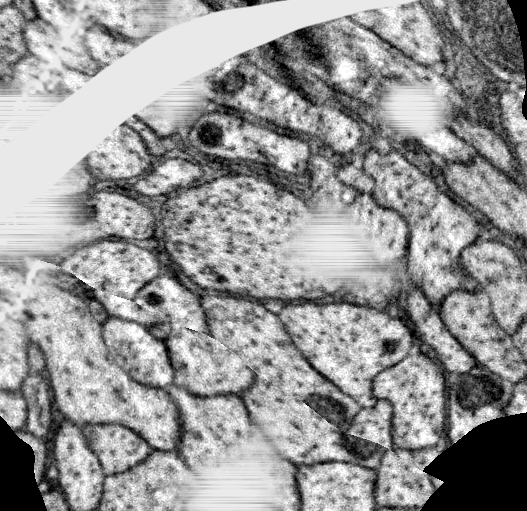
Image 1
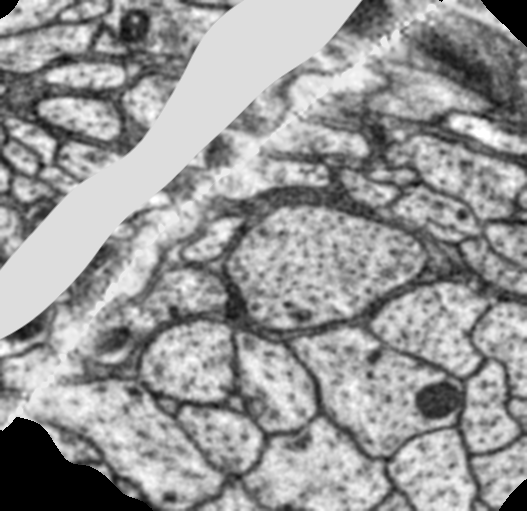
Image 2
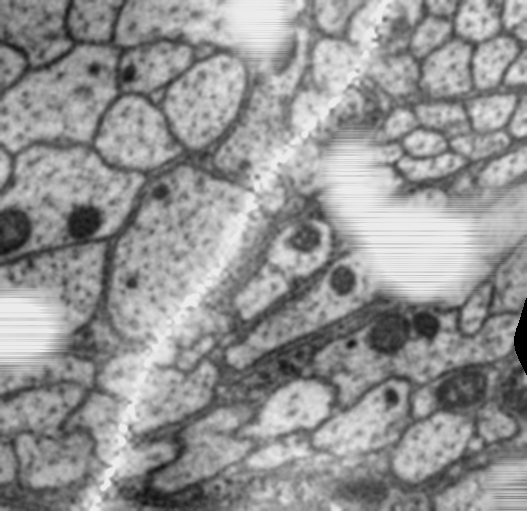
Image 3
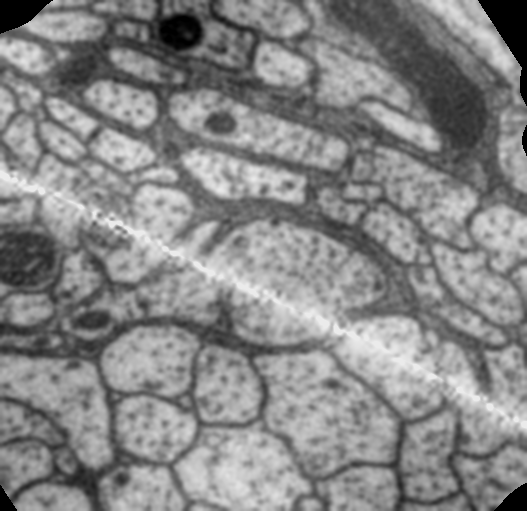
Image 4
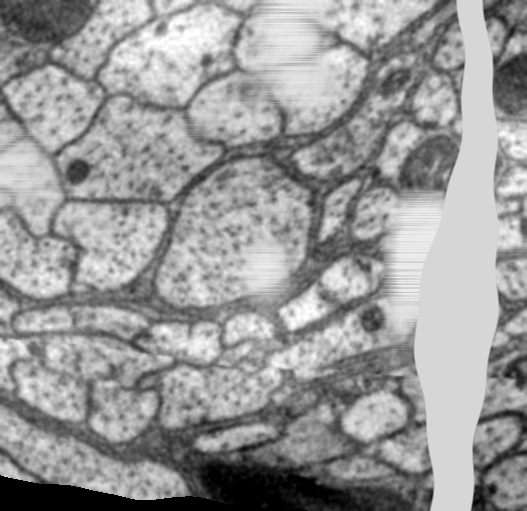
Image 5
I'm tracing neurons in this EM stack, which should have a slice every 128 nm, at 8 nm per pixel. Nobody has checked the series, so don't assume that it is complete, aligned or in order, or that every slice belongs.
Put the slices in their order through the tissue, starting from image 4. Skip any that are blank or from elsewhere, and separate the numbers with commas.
4, 5, 2, 3, 1

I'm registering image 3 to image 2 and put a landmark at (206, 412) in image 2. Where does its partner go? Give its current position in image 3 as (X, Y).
(178, 70)

